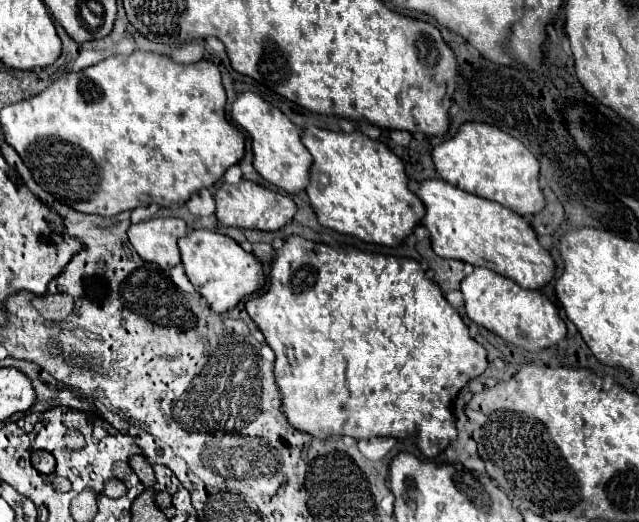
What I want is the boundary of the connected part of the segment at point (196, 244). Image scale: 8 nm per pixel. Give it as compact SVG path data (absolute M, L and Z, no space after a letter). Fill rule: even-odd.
M193 230L179 240L179 250L187 278L191 280L195 290L207 300L213 312L231 310L243 296L253 294L265 284L261 262L253 254L245 252L229 236L211 230Z

